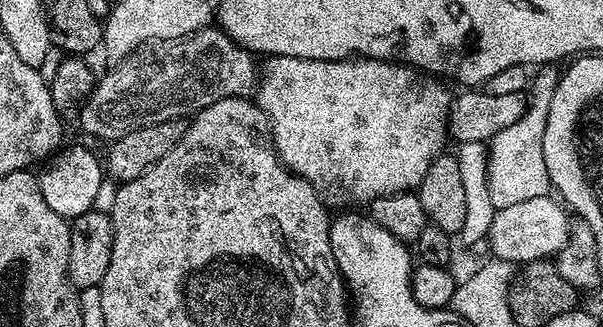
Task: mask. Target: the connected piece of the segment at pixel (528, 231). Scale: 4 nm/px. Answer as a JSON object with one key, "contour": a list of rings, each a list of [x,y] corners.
{"contour":[[[548,194],[528,199],[527,202],[518,202],[515,206],[507,206],[506,209],[496,209],[487,237],[489,252],[514,266],[524,266],[536,260],[556,257],[569,237],[571,216],[556,199],[553,201],[552,198],[553,196]]]}

